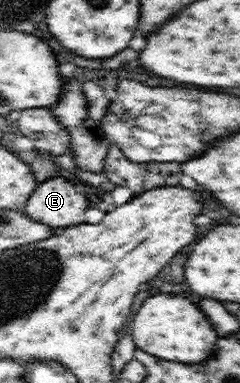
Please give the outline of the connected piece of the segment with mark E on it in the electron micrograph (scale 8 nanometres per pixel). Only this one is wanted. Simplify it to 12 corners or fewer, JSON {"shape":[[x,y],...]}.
{"shape":[[62,176],[39,183],[22,211],[64,230],[86,222],[86,195]]}

